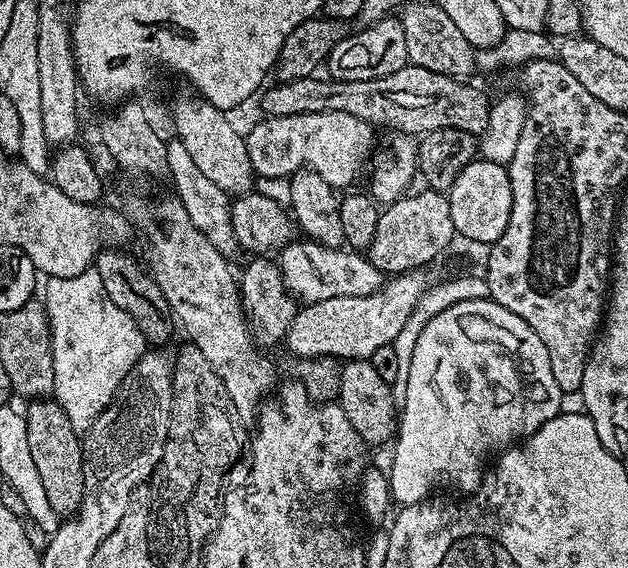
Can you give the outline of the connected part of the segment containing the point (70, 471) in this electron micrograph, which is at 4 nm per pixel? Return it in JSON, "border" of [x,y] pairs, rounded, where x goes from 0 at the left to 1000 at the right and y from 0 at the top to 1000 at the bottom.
{"border":[[[84,699],[57,701],[40,717],[41,752],[45,754],[45,789],[51,794],[51,812],[57,817],[57,831],[70,850],[70,873],[76,873],[76,887],[96,908],[116,908],[124,900],[134,863],[134,824],[131,822],[131,773],[115,754],[115,739],[96,718]]]}

